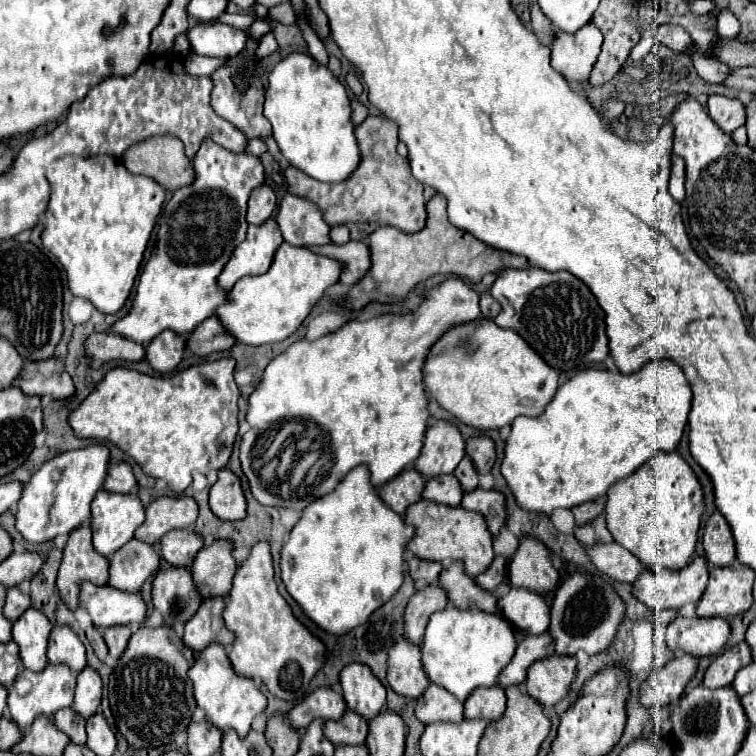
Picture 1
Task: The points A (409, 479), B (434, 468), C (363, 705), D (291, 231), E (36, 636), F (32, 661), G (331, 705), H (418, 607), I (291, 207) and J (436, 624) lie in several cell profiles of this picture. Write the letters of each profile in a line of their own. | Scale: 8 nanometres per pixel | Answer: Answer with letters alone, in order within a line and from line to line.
A
B
C
D I
E F
G
H
J

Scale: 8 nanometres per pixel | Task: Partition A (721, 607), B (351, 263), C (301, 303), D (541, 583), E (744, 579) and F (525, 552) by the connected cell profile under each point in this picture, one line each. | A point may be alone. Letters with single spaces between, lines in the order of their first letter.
A E
B
C
D F

